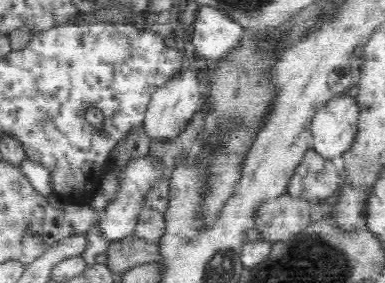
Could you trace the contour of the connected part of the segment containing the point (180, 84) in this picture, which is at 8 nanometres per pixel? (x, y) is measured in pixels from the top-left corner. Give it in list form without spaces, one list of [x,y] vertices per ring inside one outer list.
[[[183,70],[179,76],[175,76],[169,83],[163,84],[163,87],[157,88],[151,95],[149,104],[147,105],[143,129],[147,132],[147,136],[153,141],[169,141],[180,136],[190,119],[193,118],[195,111],[200,103],[200,86],[196,72]]]

